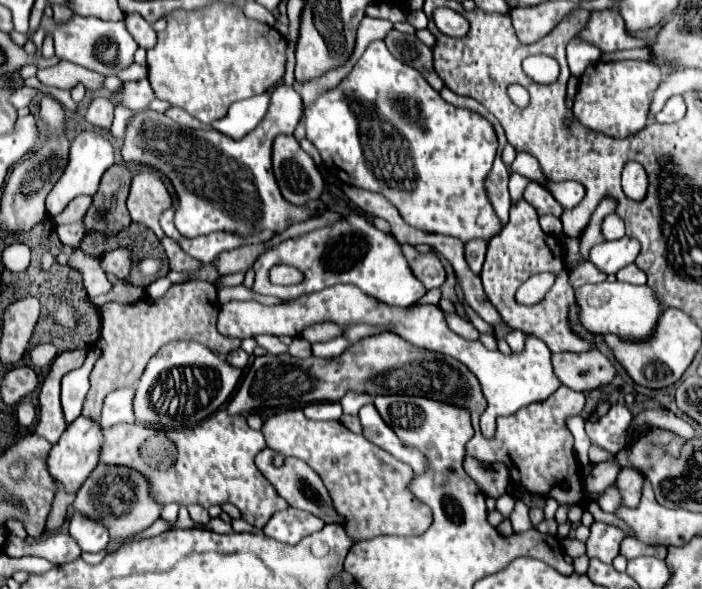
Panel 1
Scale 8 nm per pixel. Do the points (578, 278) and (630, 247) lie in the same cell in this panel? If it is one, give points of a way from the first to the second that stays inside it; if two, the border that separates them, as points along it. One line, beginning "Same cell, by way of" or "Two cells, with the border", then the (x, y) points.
Two cells, with the border (588, 261), (591, 261), (593, 264), (595, 264), (597, 268), (599, 268), (599, 270), (601, 270), (601, 272), (604, 272), (608, 275)

